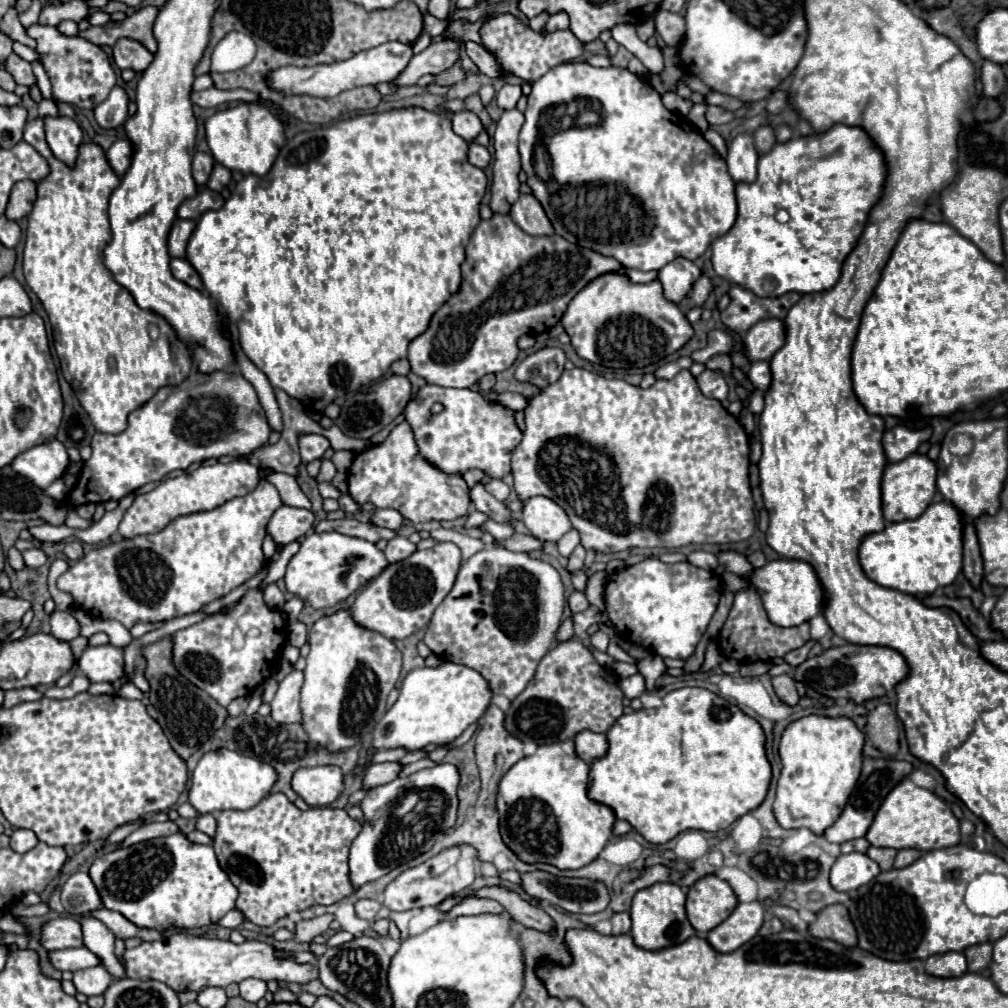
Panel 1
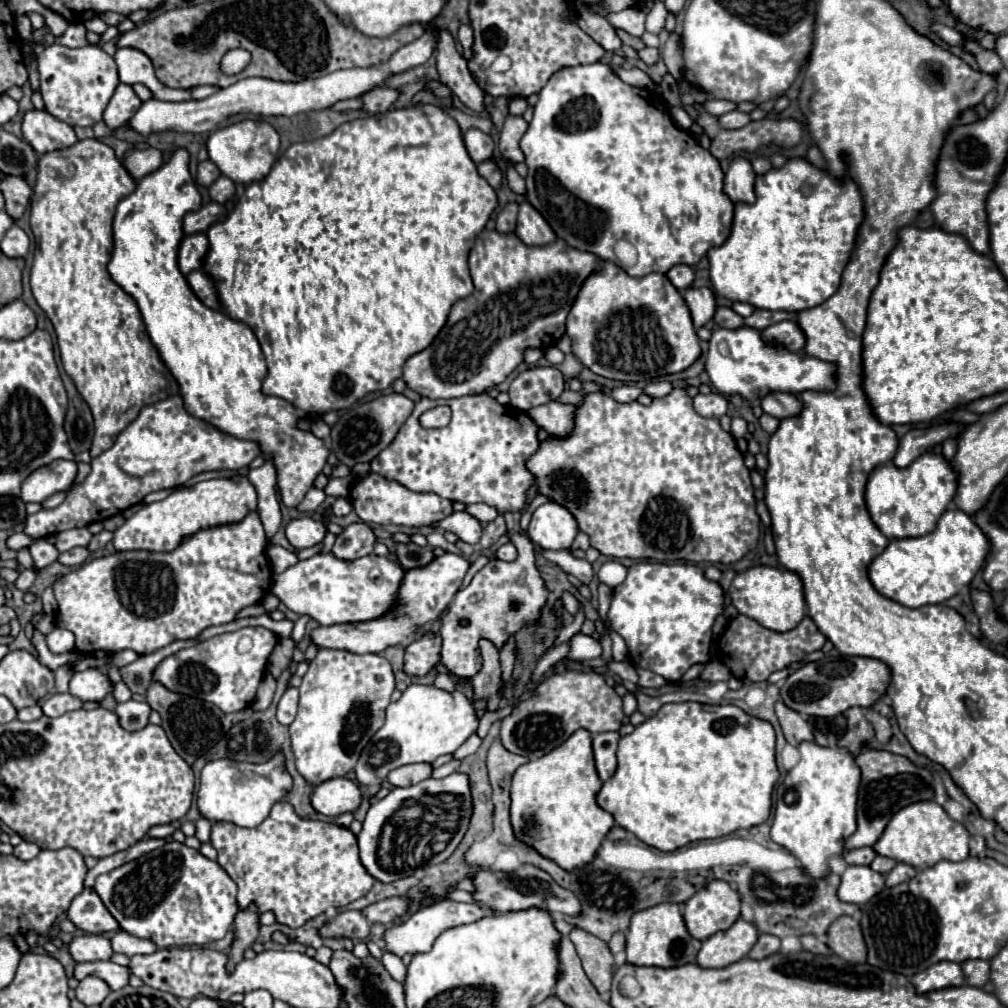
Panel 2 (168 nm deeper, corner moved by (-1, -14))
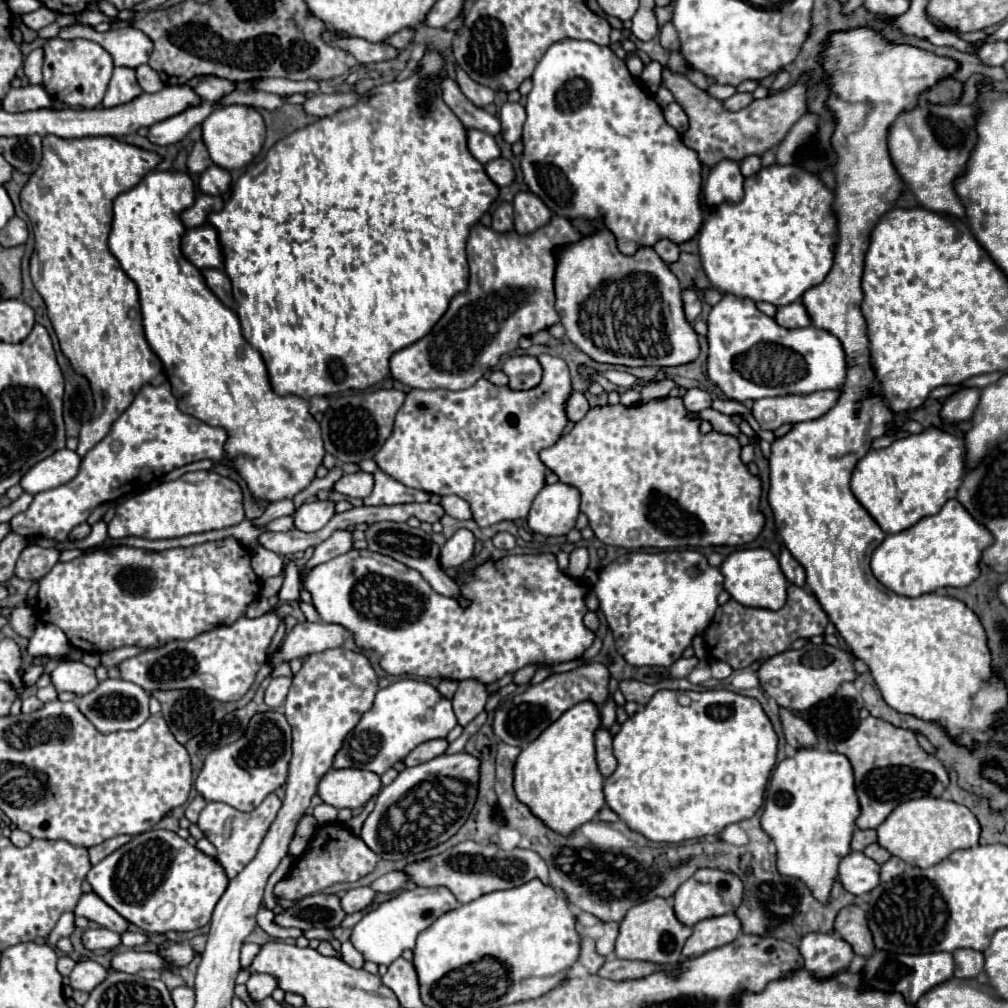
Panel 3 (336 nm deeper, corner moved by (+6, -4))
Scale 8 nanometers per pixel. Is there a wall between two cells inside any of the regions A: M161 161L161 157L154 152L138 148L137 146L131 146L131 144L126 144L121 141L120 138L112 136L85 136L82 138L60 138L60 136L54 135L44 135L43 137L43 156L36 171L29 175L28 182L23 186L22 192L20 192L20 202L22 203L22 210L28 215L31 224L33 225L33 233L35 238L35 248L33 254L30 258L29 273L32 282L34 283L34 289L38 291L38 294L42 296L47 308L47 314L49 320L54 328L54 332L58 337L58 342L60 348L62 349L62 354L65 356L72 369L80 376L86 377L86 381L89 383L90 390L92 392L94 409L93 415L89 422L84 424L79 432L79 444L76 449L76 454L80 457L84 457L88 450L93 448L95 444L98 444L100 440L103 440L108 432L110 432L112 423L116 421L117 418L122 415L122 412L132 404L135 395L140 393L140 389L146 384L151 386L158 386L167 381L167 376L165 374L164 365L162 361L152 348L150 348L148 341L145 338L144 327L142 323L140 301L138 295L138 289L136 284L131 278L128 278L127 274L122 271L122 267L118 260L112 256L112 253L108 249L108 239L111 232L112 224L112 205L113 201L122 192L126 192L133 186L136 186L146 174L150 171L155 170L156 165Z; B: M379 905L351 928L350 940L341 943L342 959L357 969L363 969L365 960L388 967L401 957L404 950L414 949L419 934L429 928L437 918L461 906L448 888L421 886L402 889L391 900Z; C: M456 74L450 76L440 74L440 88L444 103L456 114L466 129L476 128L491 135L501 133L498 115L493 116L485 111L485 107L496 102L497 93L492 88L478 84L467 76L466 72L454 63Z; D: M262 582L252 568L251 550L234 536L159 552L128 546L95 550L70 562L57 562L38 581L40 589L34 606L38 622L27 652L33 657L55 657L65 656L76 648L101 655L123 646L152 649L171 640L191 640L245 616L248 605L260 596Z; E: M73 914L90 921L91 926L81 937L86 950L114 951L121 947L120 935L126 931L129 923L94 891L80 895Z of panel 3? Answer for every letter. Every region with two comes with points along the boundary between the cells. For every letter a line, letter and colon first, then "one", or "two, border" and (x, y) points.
A: one
B: two, border (350, 939), (353, 947), (365, 959)
C: two, border (453, 75), (459, 89), (478, 107), (484, 109)
D: two, border (38, 622), (54, 623), (73, 647)
E: two, border (91, 925), (107, 927), (120, 934)

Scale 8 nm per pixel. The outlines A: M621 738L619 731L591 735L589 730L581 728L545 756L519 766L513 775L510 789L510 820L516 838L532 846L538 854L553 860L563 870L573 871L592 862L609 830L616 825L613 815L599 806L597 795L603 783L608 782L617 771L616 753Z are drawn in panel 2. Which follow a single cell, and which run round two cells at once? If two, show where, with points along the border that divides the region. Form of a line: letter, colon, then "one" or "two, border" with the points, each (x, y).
A: two, border (592, 735), (591, 747), (594, 766), (598, 777), (603, 782)

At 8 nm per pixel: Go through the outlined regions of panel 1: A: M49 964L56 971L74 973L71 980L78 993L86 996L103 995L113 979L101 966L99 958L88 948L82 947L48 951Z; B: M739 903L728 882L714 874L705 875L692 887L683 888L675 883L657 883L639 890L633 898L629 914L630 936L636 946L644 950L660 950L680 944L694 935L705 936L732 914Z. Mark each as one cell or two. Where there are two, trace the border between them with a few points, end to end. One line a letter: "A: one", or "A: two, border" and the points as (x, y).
A: two, border (100, 965), (91, 965), (82, 969), (76, 969), (73, 972)
B: two, border (686, 888), (684, 902), (686, 917), (697, 934)

